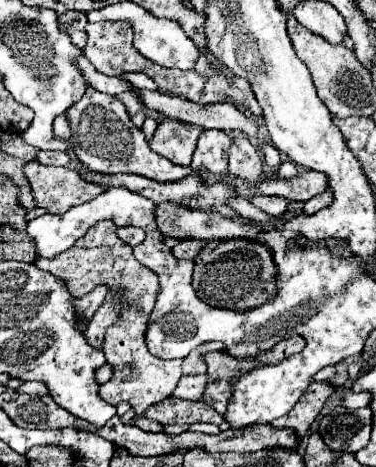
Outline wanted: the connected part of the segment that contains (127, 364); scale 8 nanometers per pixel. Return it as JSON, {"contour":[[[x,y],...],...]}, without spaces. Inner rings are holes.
{"contour":[[[100,221],[94,227],[88,229],[84,237],[80,237],[68,251],[52,257],[52,259],[36,259],[34,261],[40,269],[50,271],[70,283],[70,293],[84,295],[90,289],[94,289],[98,283],[106,283],[108,287],[118,287],[124,297],[128,299],[122,317],[118,323],[108,327],[102,351],[106,355],[106,361],[114,365],[116,373],[114,377],[100,387],[100,395],[110,405],[118,405],[122,401],[128,401],[136,413],[144,413],[150,405],[160,403],[166,399],[178,385],[178,379],[182,377],[180,365],[182,359],[176,361],[162,361],[154,355],[150,355],[146,343],[144,343],[144,331],[148,315],[154,307],[156,293],[158,293],[158,277],[144,267],[140,261],[134,259],[132,247],[126,245],[116,235],[116,225],[110,221]]]}

